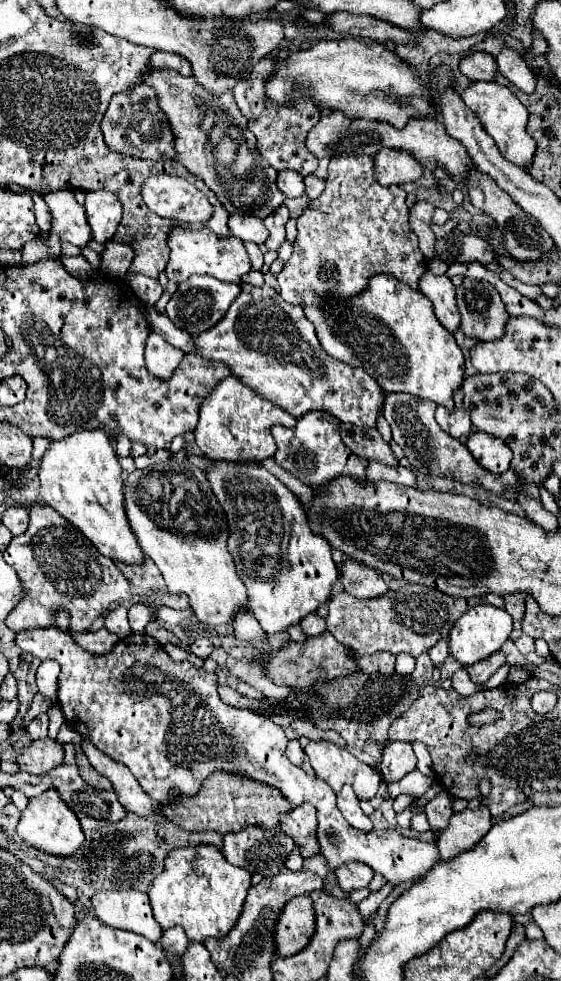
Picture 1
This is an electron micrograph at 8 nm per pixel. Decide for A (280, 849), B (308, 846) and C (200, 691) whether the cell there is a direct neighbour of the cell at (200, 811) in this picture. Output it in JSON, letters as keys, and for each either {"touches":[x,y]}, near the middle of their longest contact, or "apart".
{"A":{"touches":[251,825]},"B":{"touches":[283,813]},"C":{"touches":[239,776]}}

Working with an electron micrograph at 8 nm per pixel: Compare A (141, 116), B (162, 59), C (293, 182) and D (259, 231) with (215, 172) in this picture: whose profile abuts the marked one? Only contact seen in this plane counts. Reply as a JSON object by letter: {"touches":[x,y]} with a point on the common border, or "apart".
{"A":{"touches":[164,115]},"B":{"touches":[172,69]},"C":{"touches":[278,186]},"D":{"touches":[247,215]}}

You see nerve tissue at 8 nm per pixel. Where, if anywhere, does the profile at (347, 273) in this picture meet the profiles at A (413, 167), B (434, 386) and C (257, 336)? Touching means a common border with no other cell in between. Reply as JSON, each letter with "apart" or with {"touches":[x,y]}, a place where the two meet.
{"A":{"touches":[378,181]},"B":{"touches":[363,289]},"C":{"touches":[287,301]}}

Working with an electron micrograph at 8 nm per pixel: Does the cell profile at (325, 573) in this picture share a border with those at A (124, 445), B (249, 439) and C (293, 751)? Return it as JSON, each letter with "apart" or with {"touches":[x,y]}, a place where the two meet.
{"A":"apart","B":{"touches":[225,461]},"C":"apart"}

